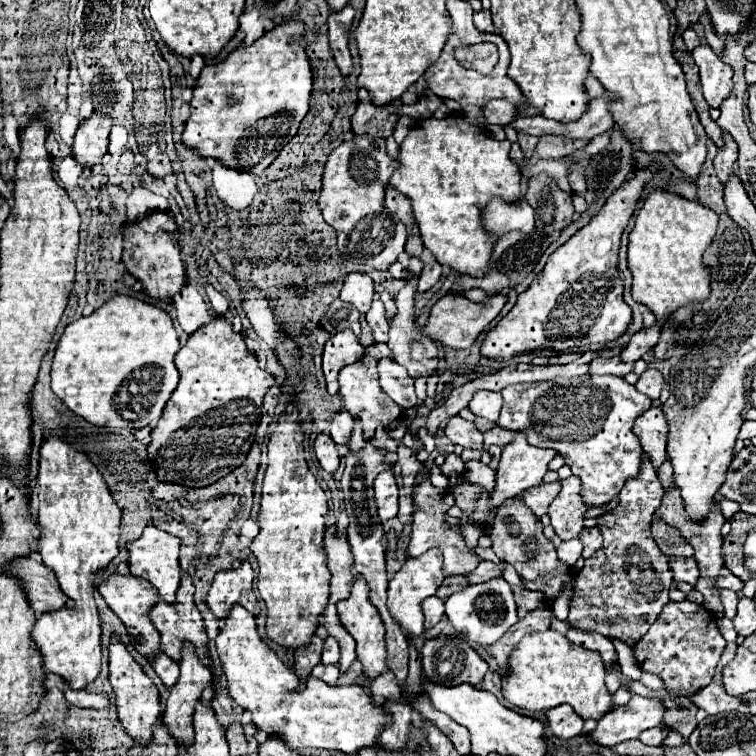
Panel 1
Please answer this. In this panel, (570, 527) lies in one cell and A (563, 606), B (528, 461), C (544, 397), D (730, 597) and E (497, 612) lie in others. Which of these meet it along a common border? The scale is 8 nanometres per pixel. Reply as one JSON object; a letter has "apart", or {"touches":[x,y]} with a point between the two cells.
{"A":"apart","B":"apart","C":{"touches":[580,489]},"D":"apart","E":"apart"}

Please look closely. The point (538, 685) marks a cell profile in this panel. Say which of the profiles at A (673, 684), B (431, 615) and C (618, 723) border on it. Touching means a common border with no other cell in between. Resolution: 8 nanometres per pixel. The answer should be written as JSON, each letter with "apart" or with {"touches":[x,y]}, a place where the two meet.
{"A":"apart","B":"apart","C":{"touches":[606,713]}}

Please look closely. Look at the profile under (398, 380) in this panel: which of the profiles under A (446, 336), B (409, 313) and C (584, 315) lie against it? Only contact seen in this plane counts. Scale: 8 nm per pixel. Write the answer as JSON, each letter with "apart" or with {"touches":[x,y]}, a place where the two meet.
{"A":"apart","B":{"touches":[405,368]},"C":"apart"}

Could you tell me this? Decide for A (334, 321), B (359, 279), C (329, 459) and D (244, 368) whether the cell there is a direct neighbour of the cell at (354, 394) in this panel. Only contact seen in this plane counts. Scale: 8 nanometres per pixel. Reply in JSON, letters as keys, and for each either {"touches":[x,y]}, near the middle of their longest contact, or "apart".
{"A":"apart","B":"apart","C":"apart","D":"apart"}

